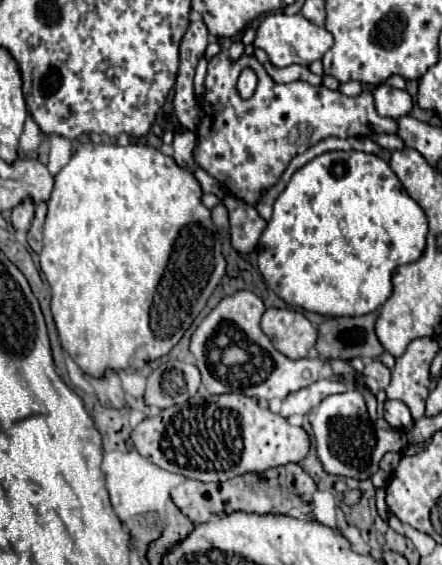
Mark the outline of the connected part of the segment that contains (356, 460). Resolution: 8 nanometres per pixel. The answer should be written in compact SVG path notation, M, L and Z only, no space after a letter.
M357 389L339 395L329 395L309 415L309 421L315 435L317 457L323 463L325 473L329 475L341 475L357 481L371 479L379 471L379 461L383 459L383 455L389 451L401 451L403 447L401 433L373 429L373 421L367 415L365 399Z

